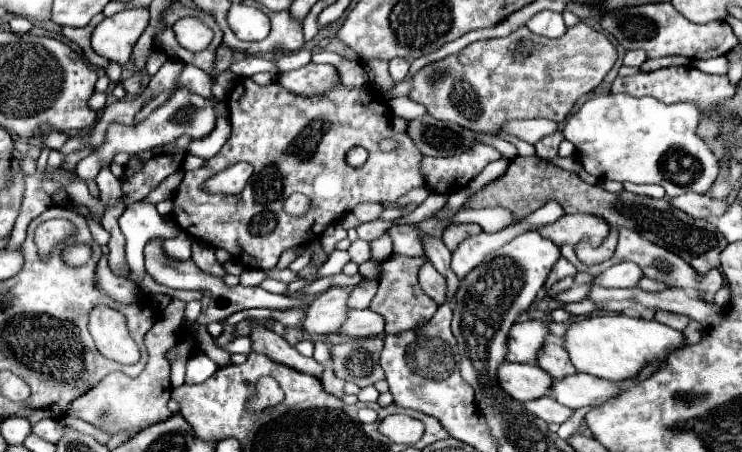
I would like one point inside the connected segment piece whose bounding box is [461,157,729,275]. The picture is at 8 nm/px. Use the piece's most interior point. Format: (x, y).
(528, 184)

